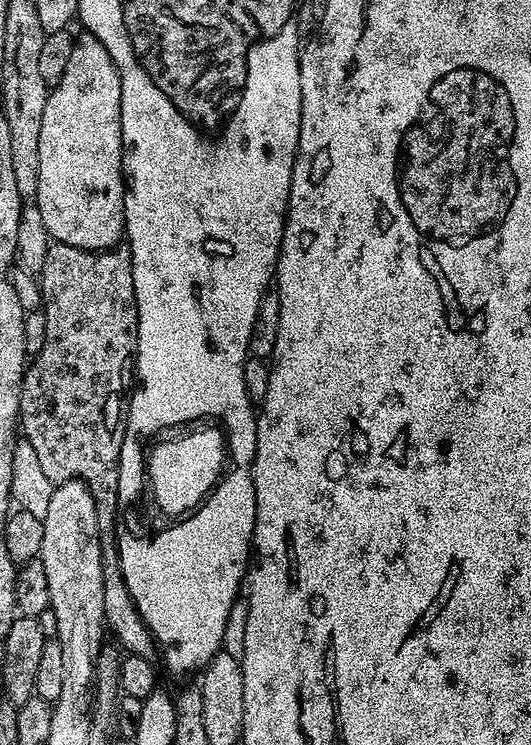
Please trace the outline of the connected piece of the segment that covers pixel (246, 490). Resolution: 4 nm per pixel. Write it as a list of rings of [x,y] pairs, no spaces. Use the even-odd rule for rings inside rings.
[[[234,449],[232,458],[220,470],[232,474],[232,478],[226,480],[230,486],[221,489],[221,493],[199,512],[196,522],[174,526],[160,542],[154,544],[138,542],[135,534],[126,531],[121,531],[118,536],[121,574],[162,656],[164,652],[165,666],[172,672],[179,668],[184,672],[192,672],[195,668],[196,671],[203,670],[216,653],[221,651],[226,634],[226,618],[230,618],[230,610],[241,595],[242,585],[250,568],[252,535],[256,521],[256,495],[251,476],[250,453]]]

